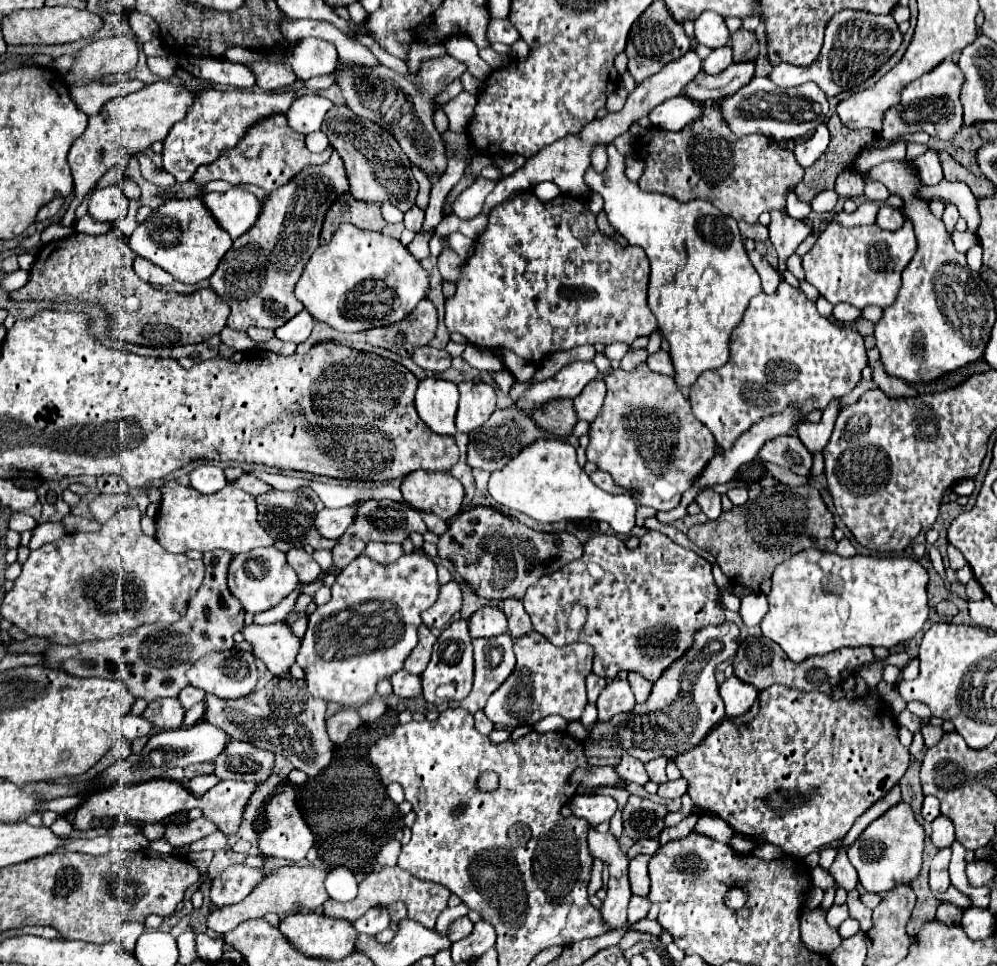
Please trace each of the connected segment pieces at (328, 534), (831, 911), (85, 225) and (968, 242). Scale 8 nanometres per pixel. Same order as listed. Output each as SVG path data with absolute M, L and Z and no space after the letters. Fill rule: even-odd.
M357 503L349 507L330 509L325 507L323 511L317 513L315 527L325 539L339 539L345 529L353 523L353 511L357 509Z
M833 905L827 909L827 923L831 927L839 927L847 917L849 917L849 911L845 905Z
M85 215L75 223L75 231L81 231L81 233L91 233L91 235L105 234L112 225L109 223L101 223L95 221L91 215Z
M956 229L953 231L951 239L955 248L961 253L966 253L971 247L978 243L975 233L969 231L959 232Z

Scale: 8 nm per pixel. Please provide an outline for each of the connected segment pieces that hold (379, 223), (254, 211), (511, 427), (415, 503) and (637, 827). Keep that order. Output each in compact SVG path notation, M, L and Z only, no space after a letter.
M349 193L341 195L341 199L337 199L337 203L333 203L333 207L329 209L321 231L321 245L329 243L335 233L335 225L341 223L353 223L359 229L367 231L381 231L385 227L379 203L361 203L355 201Z
M243 189L207 193L203 197L203 203L217 221L217 225L225 229L231 235L231 239L243 235L243 231L255 223L261 211L261 201L253 193L247 193Z
M517 407L497 409L483 427L469 433L467 463L469 463L469 467L477 467L477 469L483 469L483 471L497 471L497 469L505 467L505 463L509 459L513 459L523 447L527 447L529 443L533 443L541 435L549 437L545 431L537 429L533 419L525 413L521 413L521 409L517 409Z
M413 471L403 479L401 493L405 503L423 513L433 513L445 521L461 511L463 485L449 473Z
M631 795L623 807L625 833L631 839L653 839L659 837L663 829L663 819L667 809L655 801Z

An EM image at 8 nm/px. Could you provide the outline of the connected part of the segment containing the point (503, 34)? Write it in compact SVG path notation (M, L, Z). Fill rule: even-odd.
M493 19L487 29L487 37L491 43L501 41L505 45L513 45L515 41L521 39L519 31L509 23L509 19Z

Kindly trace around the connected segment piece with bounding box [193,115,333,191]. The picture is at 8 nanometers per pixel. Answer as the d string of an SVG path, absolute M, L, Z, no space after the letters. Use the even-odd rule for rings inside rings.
M273 115L273 119L265 119L265 123L257 123L241 143L229 151L229 155L223 155L217 159L217 163L211 163L209 167L199 167L197 175L193 175L193 181L199 185L207 185L209 181L223 179L231 185L247 183L247 185L257 185L265 191L273 191L281 187L281 183L287 183L301 167L307 165L321 165L325 159L329 159L329 151L333 147L325 149L323 153L311 153L305 147L305 135L297 135L291 127L287 127L283 115Z

